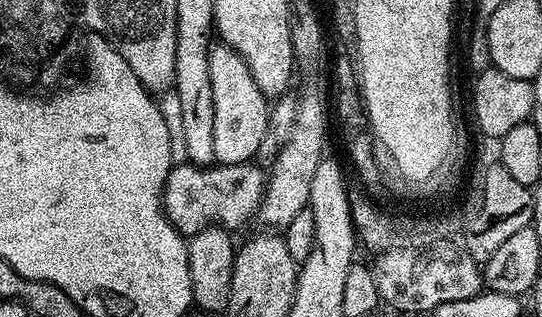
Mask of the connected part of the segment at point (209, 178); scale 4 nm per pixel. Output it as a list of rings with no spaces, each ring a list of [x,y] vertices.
[[[252,162],[230,164],[229,166],[219,164],[211,166],[173,165],[172,171],[166,176],[166,184],[164,185],[164,200],[162,203],[164,214],[170,220],[172,227],[179,234],[183,234],[185,239],[192,238],[207,226],[223,226],[229,232],[236,232],[239,226],[247,224],[248,217],[251,214],[253,217],[259,211],[260,200],[264,197],[264,187],[266,185],[265,171],[262,172],[259,168],[261,169],[259,165]]]

